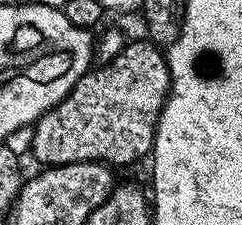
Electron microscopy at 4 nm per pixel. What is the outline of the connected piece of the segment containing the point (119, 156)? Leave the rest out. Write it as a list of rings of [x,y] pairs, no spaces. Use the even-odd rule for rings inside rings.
[[[140,37],[136,43],[128,42],[121,49],[121,53],[117,53],[117,57],[113,57],[113,61],[86,71],[77,81],[77,85],[73,85],[71,92],[56,107],[50,107],[40,119],[35,120],[33,124],[35,131],[33,133],[30,154],[32,156],[36,155],[41,161],[40,164],[53,167],[60,167],[62,163],[94,163],[96,161],[108,165],[116,165],[115,163],[131,163],[134,159],[141,158],[142,155],[150,156],[155,145],[155,130],[159,124],[159,115],[163,111],[169,92],[171,92],[171,74],[169,73],[166,54],[156,44],[143,37]]]

